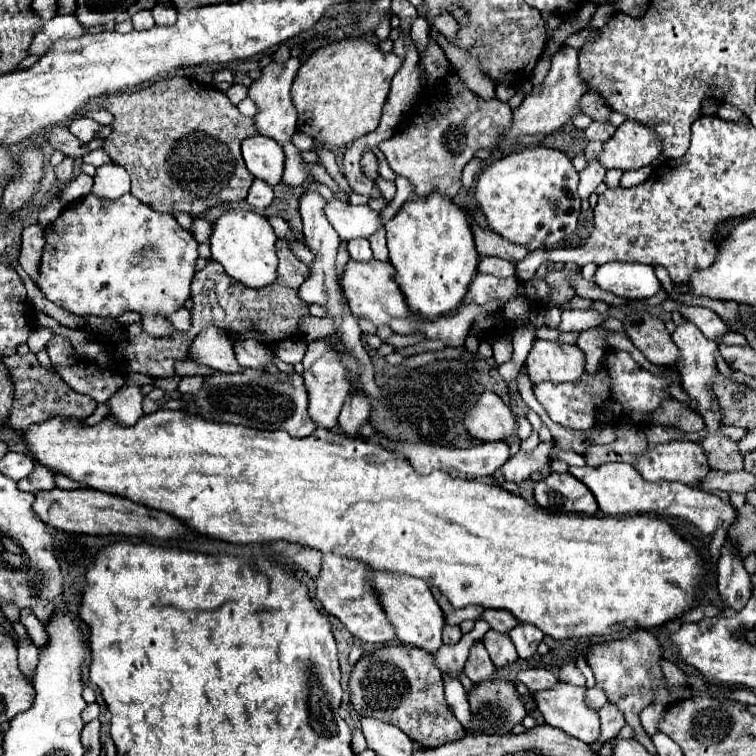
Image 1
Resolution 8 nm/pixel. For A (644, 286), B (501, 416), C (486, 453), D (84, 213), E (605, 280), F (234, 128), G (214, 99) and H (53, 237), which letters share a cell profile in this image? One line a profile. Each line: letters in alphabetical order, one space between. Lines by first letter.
A E
B
C
D H
F G

